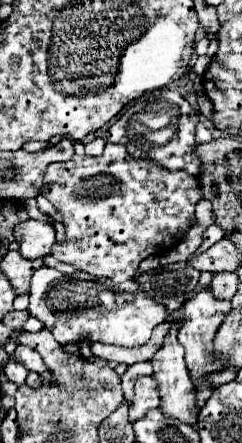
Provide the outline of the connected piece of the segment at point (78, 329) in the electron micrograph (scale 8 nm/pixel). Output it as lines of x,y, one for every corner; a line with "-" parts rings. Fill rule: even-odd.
42,266
34,272
30,282
30,316
38,318
44,328
48,328
60,344
76,344
84,358
90,358
90,344
104,342
116,346
138,346
150,340
154,326
166,320
166,308
156,300
148,298
144,292
134,292
132,300
124,302
118,308
104,310
100,302
92,296
98,294
102,288
120,292
120,286
114,286
106,278
94,278
86,272
72,272
64,274
56,268
-
102,284
102,286
100,286
-
106,284
106,286
104,286

